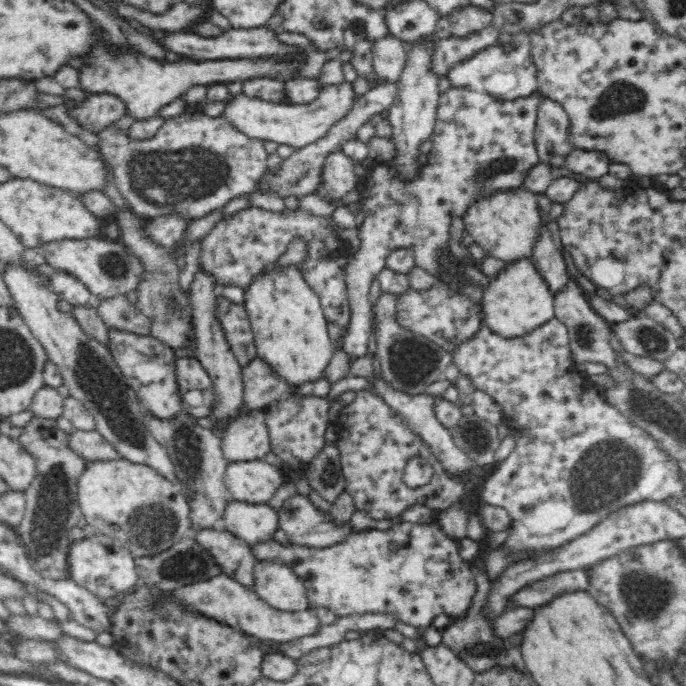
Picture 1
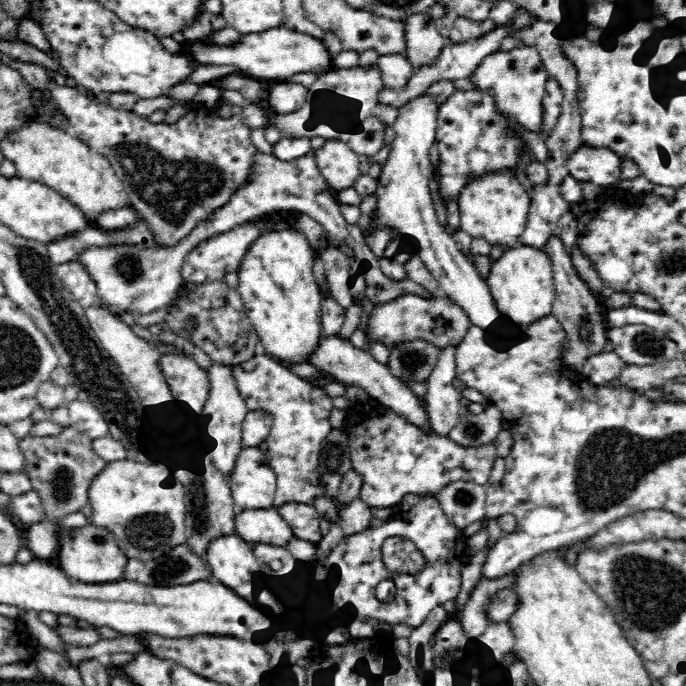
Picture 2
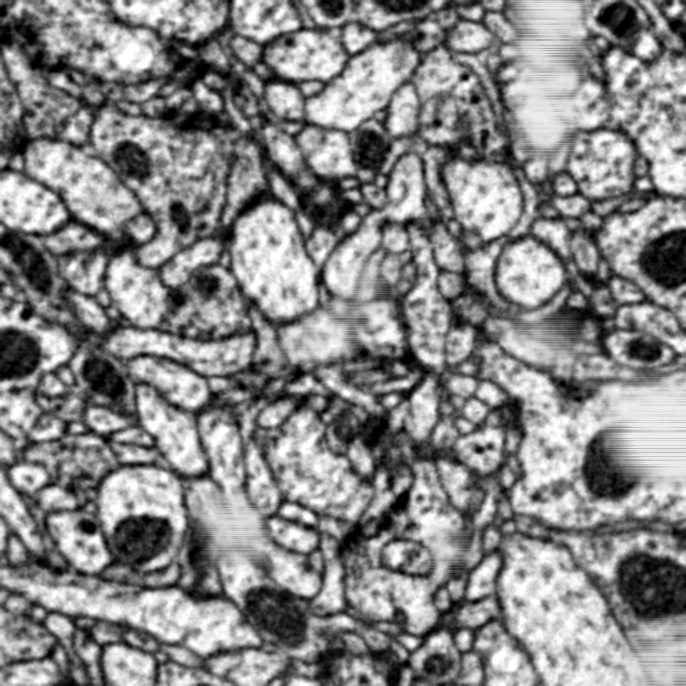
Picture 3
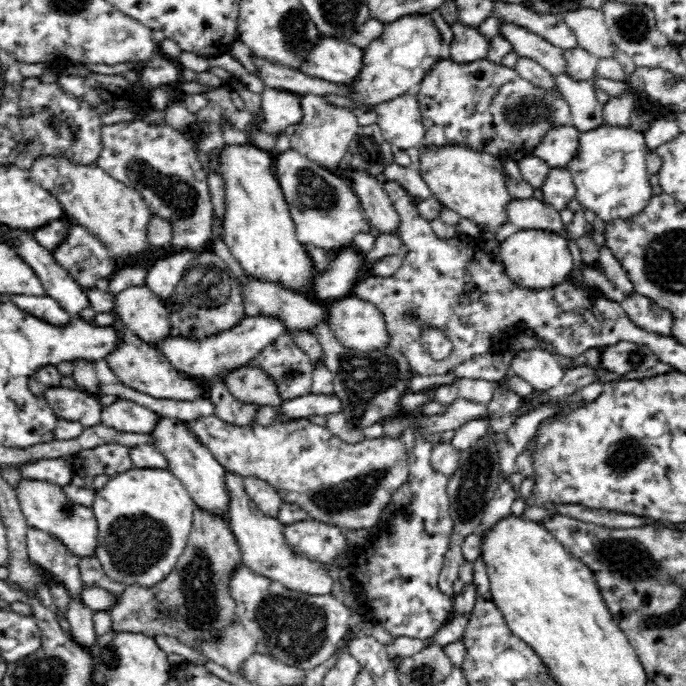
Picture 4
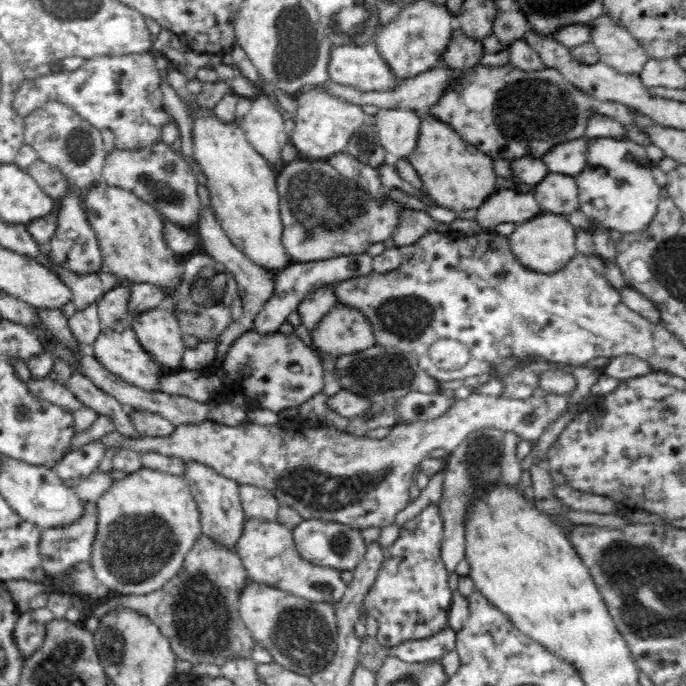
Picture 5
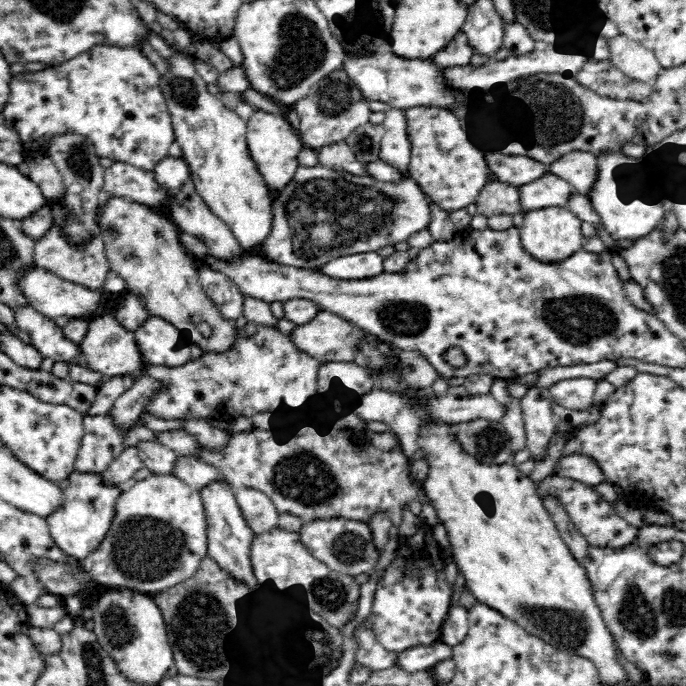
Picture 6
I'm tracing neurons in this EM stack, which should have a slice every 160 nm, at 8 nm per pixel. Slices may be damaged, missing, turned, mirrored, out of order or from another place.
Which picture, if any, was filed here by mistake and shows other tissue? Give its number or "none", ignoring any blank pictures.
none

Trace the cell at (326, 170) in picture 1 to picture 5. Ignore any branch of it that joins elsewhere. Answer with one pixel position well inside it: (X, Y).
(324, 123)

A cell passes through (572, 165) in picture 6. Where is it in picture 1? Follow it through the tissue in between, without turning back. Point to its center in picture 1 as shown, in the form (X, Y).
(506, 71)

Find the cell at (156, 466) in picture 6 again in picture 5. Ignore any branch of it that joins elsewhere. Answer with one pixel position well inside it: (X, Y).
(86, 393)

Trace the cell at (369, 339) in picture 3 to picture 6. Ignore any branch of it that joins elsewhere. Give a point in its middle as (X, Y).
(329, 339)

